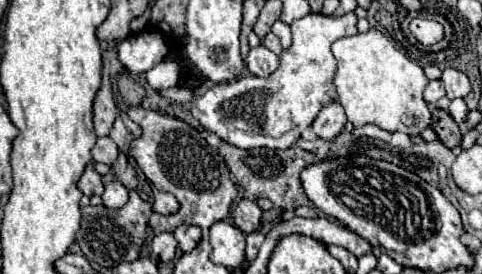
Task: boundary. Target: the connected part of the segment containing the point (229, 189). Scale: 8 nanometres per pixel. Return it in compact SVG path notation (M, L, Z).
M131 107L127 113L143 129L141 137L131 141L131 157L137 161L147 179L151 179L163 191L173 193L181 205L179 211L169 217L153 213L149 221L153 233L173 233L175 227L183 223L209 229L213 223L225 219L229 215L233 199L237 197L237 187L231 181L229 167L221 163L219 151L211 147L195 127L173 115L157 113L143 107Z

